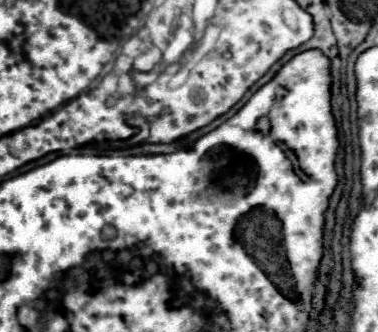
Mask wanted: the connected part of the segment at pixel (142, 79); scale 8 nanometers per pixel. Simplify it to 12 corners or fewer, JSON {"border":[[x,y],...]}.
{"border":[[133,71],[132,88],[145,89],[159,77],[157,71],[135,73]]}

